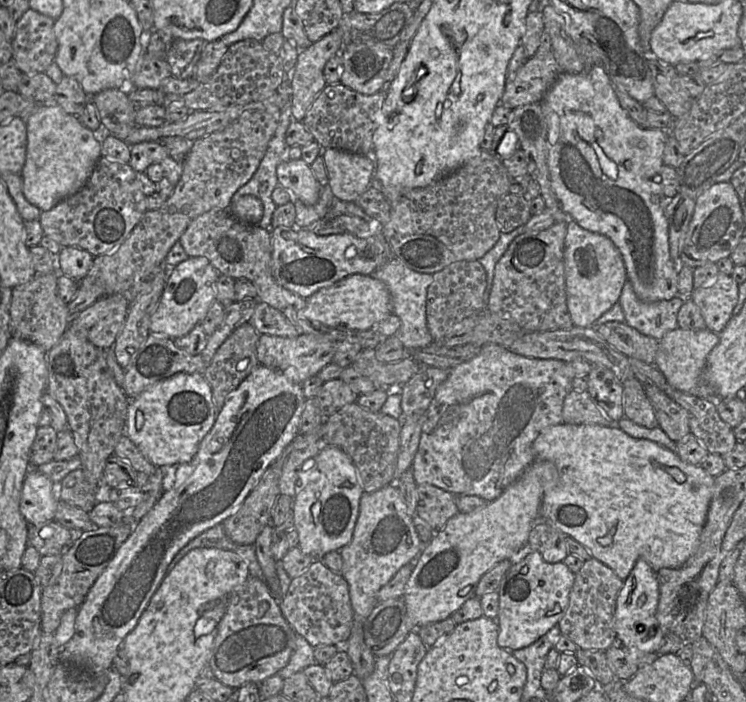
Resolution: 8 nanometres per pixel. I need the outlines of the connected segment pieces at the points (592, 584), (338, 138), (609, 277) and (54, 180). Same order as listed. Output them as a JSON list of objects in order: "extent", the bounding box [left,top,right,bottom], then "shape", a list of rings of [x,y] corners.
[{"extent":[558,557,623,651],"shape":[[[594,557],[586,560],[575,574],[568,607],[558,622],[561,634],[575,643],[578,649],[583,650],[606,651],[614,644],[618,644],[614,614],[617,596],[622,586],[623,580],[608,566]]]},{"extent":[302,83,385,155],"shape":[[[342,83],[327,84],[319,93],[302,121],[322,148],[335,148],[361,155],[371,155],[373,134],[385,99],[385,89],[373,95],[356,92]]]},{"extent":[564,220,627,327],"shape":[[[574,220],[567,223],[564,249],[566,304],[576,327],[591,327],[619,301],[627,280],[625,264],[621,253],[606,236],[580,227]]]},{"extent":[20,103,101,212],"shape":[[[56,103],[39,104],[25,119],[27,127],[27,150],[24,167],[20,173],[22,189],[29,203],[41,212],[52,209],[59,202],[75,195],[89,180],[101,155],[101,137],[86,128],[79,119],[62,110]]]}]

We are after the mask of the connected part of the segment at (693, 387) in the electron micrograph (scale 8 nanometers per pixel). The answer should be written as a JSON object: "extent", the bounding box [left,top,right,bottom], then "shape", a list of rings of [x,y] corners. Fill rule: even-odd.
{"extent":[654,328,719,398],"shape":[[[676,328],[668,331],[661,340],[654,365],[662,372],[673,388],[701,398],[711,398],[714,394],[703,383],[703,373],[707,357],[719,342],[719,335],[708,330],[684,330]]]}

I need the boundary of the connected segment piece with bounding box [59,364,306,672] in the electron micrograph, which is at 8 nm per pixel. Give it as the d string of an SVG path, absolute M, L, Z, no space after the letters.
M259 364L241 383L240 385L237 387L237 389L235 389L234 391L232 391L231 393L229 393L225 399L225 403L223 405L223 407L218 411L217 413L217 417L216 417L216 421L213 425L213 427L211 428L211 430L205 435L205 437L202 439L199 449L196 453L196 455L193 457L193 459L187 463L183 463L180 464L178 466L175 467L175 470L169 470L169 480L167 482L167 473L166 473L166 483L165 483L165 491L163 492L161 498L157 501L157 503L154 505L154 507L140 520L139 523L137 523L137 525L135 526L133 532L130 534L130 536L127 538L127 540L122 544L122 546L120 547L120 549L118 550L118 552L116 553L116 555L114 556L114 558L112 559L112 561L108 564L108 566L105 568L105 570L102 572L102 574L97 578L97 580L94 582L94 584L92 585L92 587L90 588L84 602L82 603L82 605L78 608L78 615L76 617L76 621L75 621L75 633L73 635L73 637L63 646L60 648L60 653L59 653L59 662L62 663L66 663L66 664L70 664L70 665L74 665L77 666L79 668L82 669L87 669L90 670L92 672L101 672L101 671L108 671L111 667L113 667L113 659L116 656L118 650L120 648L122 648L122 643L125 639L125 637L136 627L141 615L143 614L143 612L145 611L145 609L147 608L151 598L153 597L154 593L157 591L159 585L161 584L162 580L164 579L164 577L167 574L167 568L169 566L169 564L171 563L171 561L173 560L173 558L176 556L176 554L183 548L185 547L192 539L194 539L195 537L197 537L198 535L200 535L201 533L203 533L204 531L223 523L227 518L229 518L231 515L233 515L238 509L239 507L242 505L242 503L244 502L244 500L247 498L247 496L250 494L250 492L253 490L253 488L256 486L256 484L259 482L259 480L261 479L261 477L264 475L264 473L267 471L267 469L270 467L270 465L275 462L275 460L280 457L280 455L282 454L282 452L284 451L284 449L294 440L294 438L297 436L297 434L299 433L299 425L300 425L300 419L301 419L301 415L304 409L304 404L305 404L306 398L303 395L303 390L302 390L302 385L300 384L296 384L294 382L292 382L290 379L288 379L282 372L278 371L278 370L274 370L271 368L268 368L264 365Z

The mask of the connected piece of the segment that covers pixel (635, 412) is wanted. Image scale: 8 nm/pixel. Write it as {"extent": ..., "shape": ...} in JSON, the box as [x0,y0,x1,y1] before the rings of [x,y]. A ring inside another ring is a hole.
{"extent":[623,378,658,429],"shape":[[[637,378],[626,380],[623,386],[624,416],[634,423],[653,429],[658,427],[654,409]]]}

